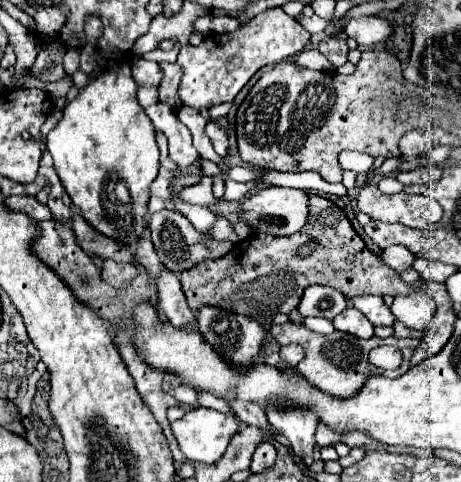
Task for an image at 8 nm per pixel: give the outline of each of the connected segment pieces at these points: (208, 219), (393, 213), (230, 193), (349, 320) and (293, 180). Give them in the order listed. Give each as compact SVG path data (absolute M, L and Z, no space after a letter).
M178 202L178 204L180 206L176 206L176 210L180 214L184 214L194 224L194 228L198 232L210 236L210 226L212 226L212 222L214 222L216 216L212 212L208 212L206 206L192 206L192 204L186 204L186 202Z
M376 182L364 184L356 198L360 212L382 222L400 222L410 228L428 228L442 218L442 208L428 196L382 194Z
M226 180L226 192L224 192L224 198L226 200L240 200L246 196L246 192L250 192L254 186L254 182L246 182L246 184L240 184L240 182L234 182L234 180Z
M354 306L346 308L344 312L340 312L334 320L334 328L340 332L348 332L354 334L358 338L372 338L374 336L374 326L370 324L370 320L358 312Z
M264 172L262 182L276 184L276 186L288 186L288 188L302 188L302 190L318 190L326 194L344 196L348 190L342 182L330 184L322 180L316 172L304 172L304 174L284 174L284 172Z

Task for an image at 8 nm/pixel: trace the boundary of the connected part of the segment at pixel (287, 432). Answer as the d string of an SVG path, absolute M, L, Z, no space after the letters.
M266 408L266 416L270 426L288 440L294 456L308 458L314 454L314 432L318 426L314 412L298 408Z

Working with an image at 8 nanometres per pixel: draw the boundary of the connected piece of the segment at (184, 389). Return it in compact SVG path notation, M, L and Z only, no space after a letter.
M178 386L178 388L174 390L174 398L176 398L178 402L190 406L190 408L198 408L198 406L200 406L196 392L194 392L192 388L188 388L188 386Z

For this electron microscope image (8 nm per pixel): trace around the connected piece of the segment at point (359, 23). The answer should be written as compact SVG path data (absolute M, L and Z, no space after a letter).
M378 16L352 18L344 28L348 38L354 38L360 46L374 46L390 36L390 24Z

